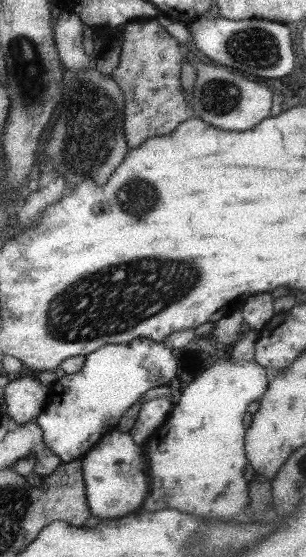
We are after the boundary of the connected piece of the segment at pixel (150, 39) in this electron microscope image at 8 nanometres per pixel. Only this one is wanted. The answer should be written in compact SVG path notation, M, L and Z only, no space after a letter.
M129 22L128 24L124 25L122 30L123 35L123 43L121 45L121 51L120 51L120 58L118 65L111 71L110 77L116 81L116 85L119 85L120 91L124 95L125 99L125 123L124 123L124 133L127 140L128 147L131 147L132 149L136 147L141 147L144 140L148 140L152 137L160 137L162 135L167 135L168 133L172 132L176 127L178 127L179 124L182 124L183 121L186 121L186 119L190 119L194 117L193 109L190 105L186 105L186 101L182 99L182 89L180 86L180 65L182 65L182 55L180 55L180 47L176 45L176 41L166 33L166 31L154 31L154 25L152 25L152 29L142 29L142 25L144 23L136 23Z

